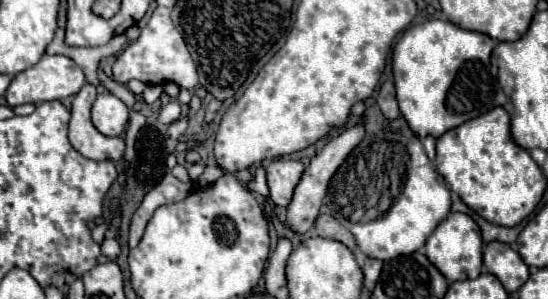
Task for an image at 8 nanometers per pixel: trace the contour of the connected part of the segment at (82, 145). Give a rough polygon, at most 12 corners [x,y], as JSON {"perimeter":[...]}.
{"perimeter":[[85,84],[71,106],[69,142],[89,160],[119,162],[123,138],[91,122],[97,88]]}

